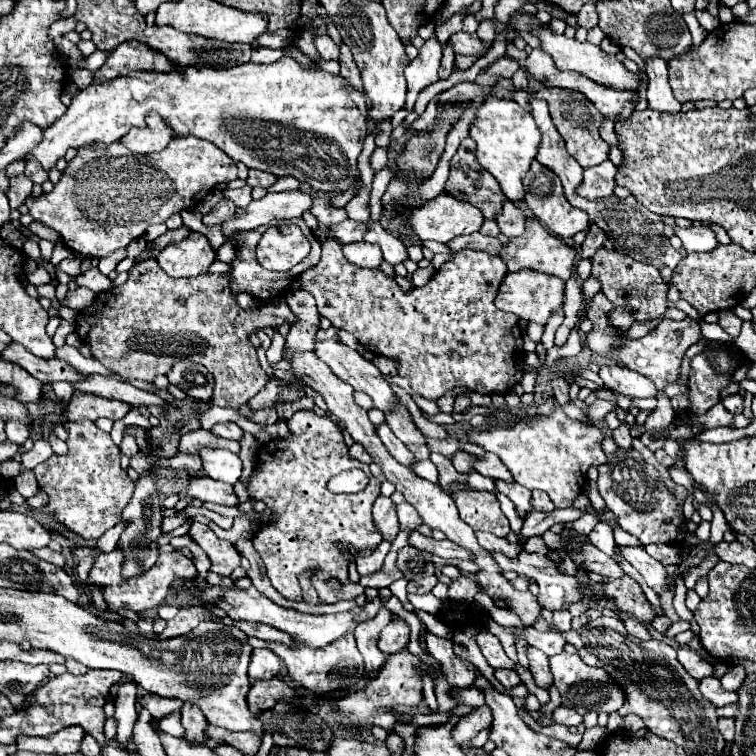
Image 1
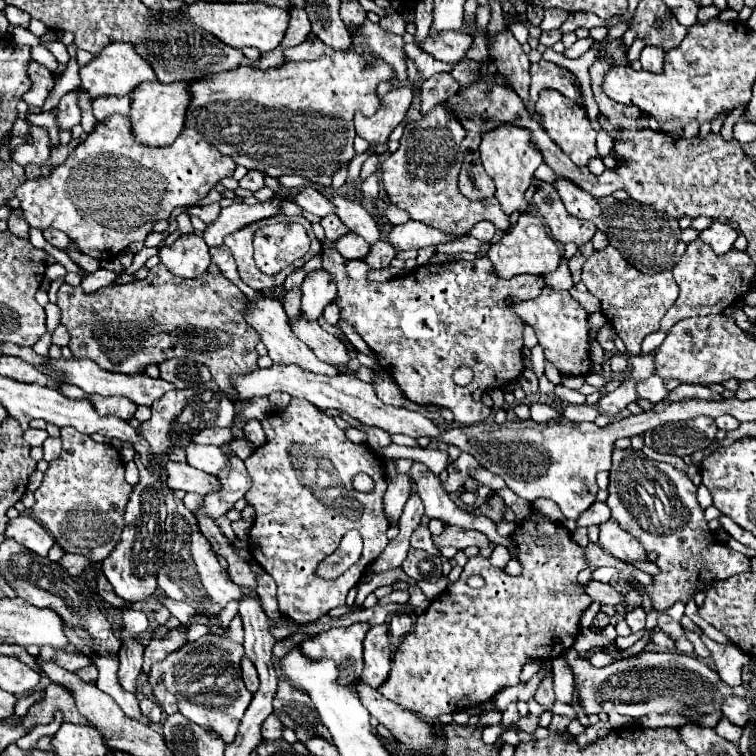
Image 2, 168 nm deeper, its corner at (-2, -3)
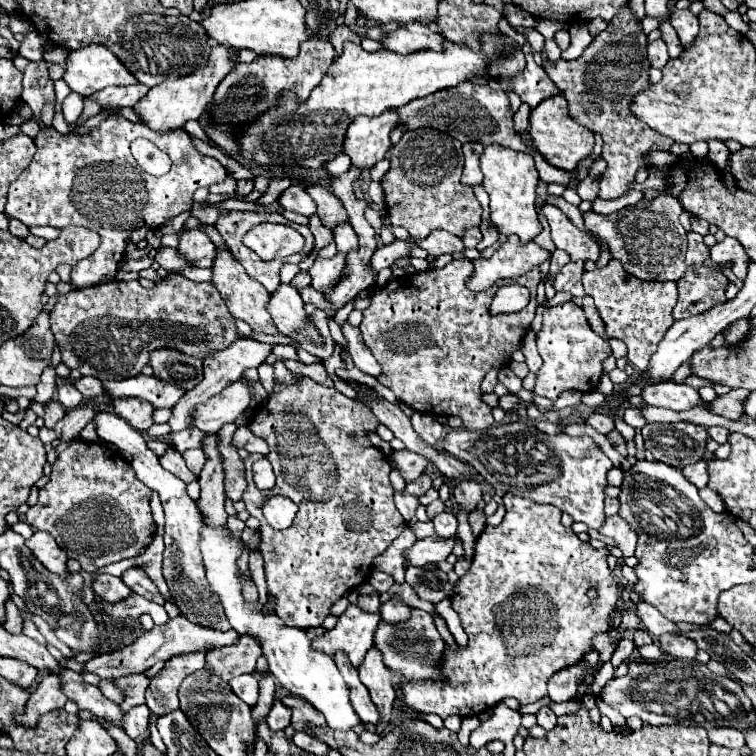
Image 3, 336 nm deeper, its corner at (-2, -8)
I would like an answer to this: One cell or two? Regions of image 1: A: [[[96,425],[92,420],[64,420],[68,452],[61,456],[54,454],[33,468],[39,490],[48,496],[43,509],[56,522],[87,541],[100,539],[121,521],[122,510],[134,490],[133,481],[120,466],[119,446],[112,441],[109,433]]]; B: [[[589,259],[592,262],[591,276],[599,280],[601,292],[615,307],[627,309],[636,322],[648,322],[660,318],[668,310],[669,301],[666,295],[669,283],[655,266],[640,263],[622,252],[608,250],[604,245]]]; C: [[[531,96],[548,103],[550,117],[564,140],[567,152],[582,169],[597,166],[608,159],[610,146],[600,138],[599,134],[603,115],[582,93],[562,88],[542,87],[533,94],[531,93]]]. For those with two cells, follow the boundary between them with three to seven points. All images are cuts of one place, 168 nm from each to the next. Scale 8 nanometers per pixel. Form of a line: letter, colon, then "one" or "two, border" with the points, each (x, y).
A: one
B: one
C: one

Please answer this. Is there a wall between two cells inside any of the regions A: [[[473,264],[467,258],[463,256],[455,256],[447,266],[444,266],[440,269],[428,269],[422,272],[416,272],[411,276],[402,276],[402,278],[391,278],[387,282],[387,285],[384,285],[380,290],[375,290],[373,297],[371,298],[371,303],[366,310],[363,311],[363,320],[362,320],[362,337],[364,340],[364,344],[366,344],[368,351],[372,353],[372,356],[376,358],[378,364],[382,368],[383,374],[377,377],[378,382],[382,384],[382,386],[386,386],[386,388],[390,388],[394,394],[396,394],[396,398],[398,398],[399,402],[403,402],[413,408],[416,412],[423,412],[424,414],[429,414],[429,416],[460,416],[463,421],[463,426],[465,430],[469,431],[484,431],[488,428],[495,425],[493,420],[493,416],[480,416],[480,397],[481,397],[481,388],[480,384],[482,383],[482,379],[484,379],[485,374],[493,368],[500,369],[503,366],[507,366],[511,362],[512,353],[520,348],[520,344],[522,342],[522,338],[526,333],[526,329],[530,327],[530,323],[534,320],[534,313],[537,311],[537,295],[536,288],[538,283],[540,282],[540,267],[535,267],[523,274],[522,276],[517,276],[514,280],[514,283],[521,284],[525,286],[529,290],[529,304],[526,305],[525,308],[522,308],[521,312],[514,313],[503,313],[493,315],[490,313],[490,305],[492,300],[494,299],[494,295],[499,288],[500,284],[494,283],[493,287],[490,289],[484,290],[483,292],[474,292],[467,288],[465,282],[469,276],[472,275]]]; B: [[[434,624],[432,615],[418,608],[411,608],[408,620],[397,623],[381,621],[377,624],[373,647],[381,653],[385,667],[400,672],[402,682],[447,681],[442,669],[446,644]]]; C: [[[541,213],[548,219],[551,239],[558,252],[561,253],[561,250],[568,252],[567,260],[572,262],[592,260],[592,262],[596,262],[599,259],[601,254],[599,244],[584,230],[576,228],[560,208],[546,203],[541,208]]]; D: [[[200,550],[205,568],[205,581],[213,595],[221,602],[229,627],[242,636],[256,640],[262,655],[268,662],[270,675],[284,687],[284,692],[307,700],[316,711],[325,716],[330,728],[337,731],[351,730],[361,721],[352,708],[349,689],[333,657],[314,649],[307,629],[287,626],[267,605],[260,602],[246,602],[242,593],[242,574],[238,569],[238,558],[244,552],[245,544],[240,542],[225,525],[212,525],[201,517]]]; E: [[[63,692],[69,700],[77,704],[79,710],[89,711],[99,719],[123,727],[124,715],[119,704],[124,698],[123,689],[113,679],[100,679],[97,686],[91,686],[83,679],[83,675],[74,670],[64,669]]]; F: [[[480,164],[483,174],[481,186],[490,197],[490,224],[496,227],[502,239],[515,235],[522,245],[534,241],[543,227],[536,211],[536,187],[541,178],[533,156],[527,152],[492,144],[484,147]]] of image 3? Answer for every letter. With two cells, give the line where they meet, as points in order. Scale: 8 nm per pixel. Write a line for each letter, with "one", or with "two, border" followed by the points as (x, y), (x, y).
A: one
B: one
C: one
D: one
E: two, border (96, 686), (107, 697), (118, 705)
F: one

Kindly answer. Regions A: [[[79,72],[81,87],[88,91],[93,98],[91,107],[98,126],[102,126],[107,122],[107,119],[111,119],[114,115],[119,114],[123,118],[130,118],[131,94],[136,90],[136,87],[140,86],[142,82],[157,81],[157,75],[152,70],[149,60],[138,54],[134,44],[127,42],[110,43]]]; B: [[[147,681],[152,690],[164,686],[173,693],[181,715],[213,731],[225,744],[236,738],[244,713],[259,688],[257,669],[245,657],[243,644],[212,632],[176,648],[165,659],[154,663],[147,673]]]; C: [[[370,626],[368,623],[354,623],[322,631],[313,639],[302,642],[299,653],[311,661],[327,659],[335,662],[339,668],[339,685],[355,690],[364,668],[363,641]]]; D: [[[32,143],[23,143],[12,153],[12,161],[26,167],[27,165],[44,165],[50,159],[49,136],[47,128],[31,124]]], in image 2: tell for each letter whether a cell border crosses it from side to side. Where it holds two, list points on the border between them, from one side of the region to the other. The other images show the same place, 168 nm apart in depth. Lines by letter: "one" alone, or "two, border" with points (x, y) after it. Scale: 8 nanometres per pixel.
A: two, border (130, 95), (104, 94), (93, 99)
B: two, border (244, 655), (239, 662), (240, 673), (244, 685), (253, 693)
C: one
D: one

